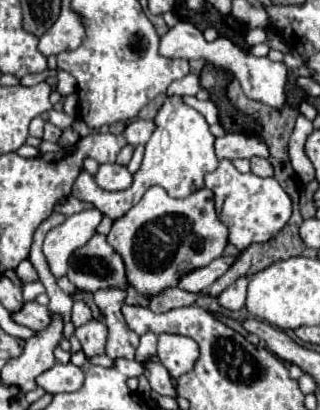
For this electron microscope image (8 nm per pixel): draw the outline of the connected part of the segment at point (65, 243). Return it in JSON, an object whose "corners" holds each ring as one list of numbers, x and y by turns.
{"corners":[[84,210,80,214,74,214,66,218,60,226,52,228,44,238,44,256,50,266,50,272,60,278,66,274,66,266,70,260,70,254,76,248,82,248,96,232,96,226,102,220,100,210]]}

